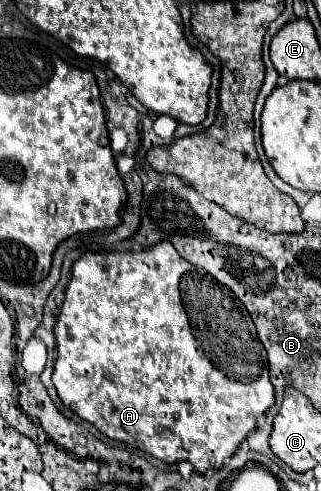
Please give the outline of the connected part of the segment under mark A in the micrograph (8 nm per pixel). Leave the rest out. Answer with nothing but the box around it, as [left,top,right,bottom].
[53,242,275,474]

